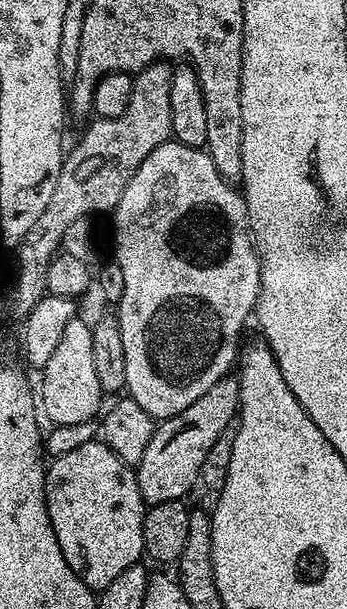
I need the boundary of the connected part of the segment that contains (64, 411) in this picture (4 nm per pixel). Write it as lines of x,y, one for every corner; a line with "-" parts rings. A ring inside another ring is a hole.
76,318
69,322
69,326
65,326
61,342
57,342
53,358
49,358
47,365
41,369
41,376
41,412
52,420
52,425
73,426
77,422
95,420
100,415
99,403
105,400
105,393
101,390
101,382
97,382
97,365
93,363
93,334
88,321

